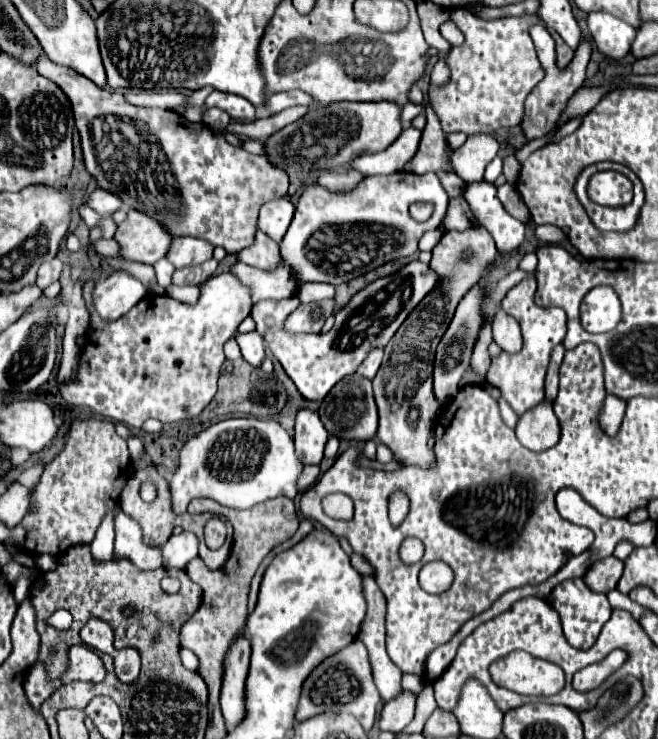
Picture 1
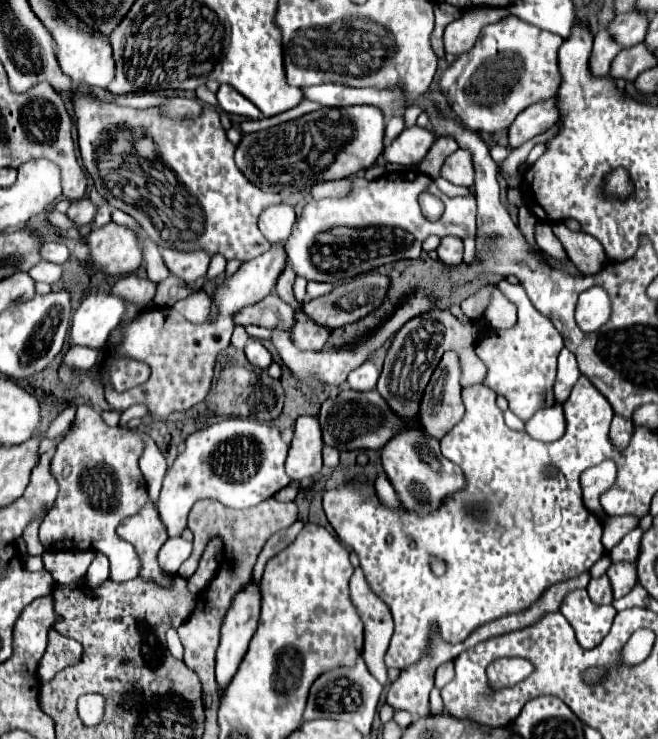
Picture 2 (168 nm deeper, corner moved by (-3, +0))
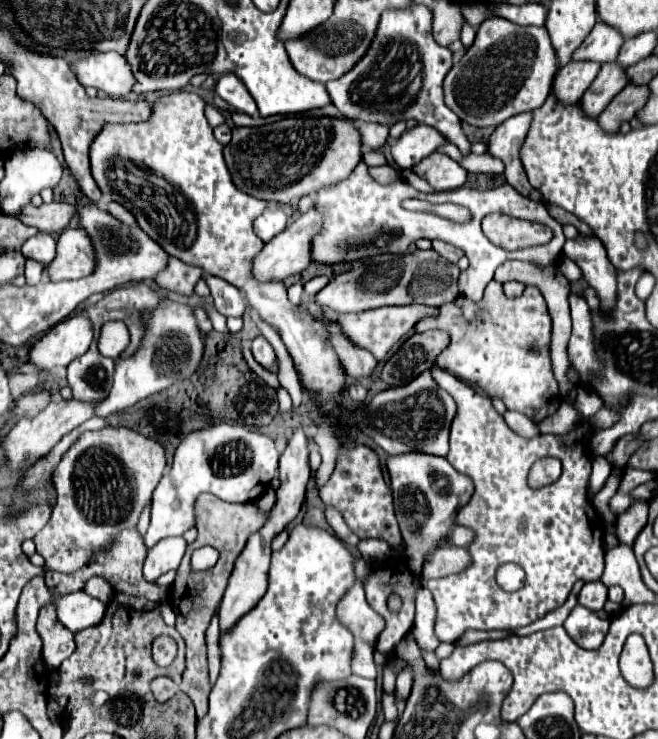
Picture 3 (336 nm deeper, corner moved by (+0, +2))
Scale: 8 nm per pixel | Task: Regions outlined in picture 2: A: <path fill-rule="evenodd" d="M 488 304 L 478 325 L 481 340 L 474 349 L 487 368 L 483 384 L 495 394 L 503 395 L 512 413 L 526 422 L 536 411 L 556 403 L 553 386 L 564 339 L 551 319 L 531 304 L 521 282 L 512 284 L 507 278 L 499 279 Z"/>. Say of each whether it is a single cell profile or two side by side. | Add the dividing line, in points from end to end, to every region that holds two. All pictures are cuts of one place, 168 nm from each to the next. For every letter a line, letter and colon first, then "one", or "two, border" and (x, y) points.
A: two, border (497, 287), (516, 306), (516, 323), (509, 329), (494, 329), (482, 322)

